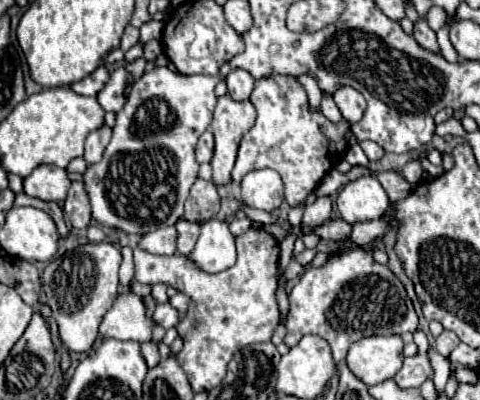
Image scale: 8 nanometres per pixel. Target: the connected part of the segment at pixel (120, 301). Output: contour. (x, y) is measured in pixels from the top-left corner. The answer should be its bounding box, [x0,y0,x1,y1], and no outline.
[100,292,156,342]

